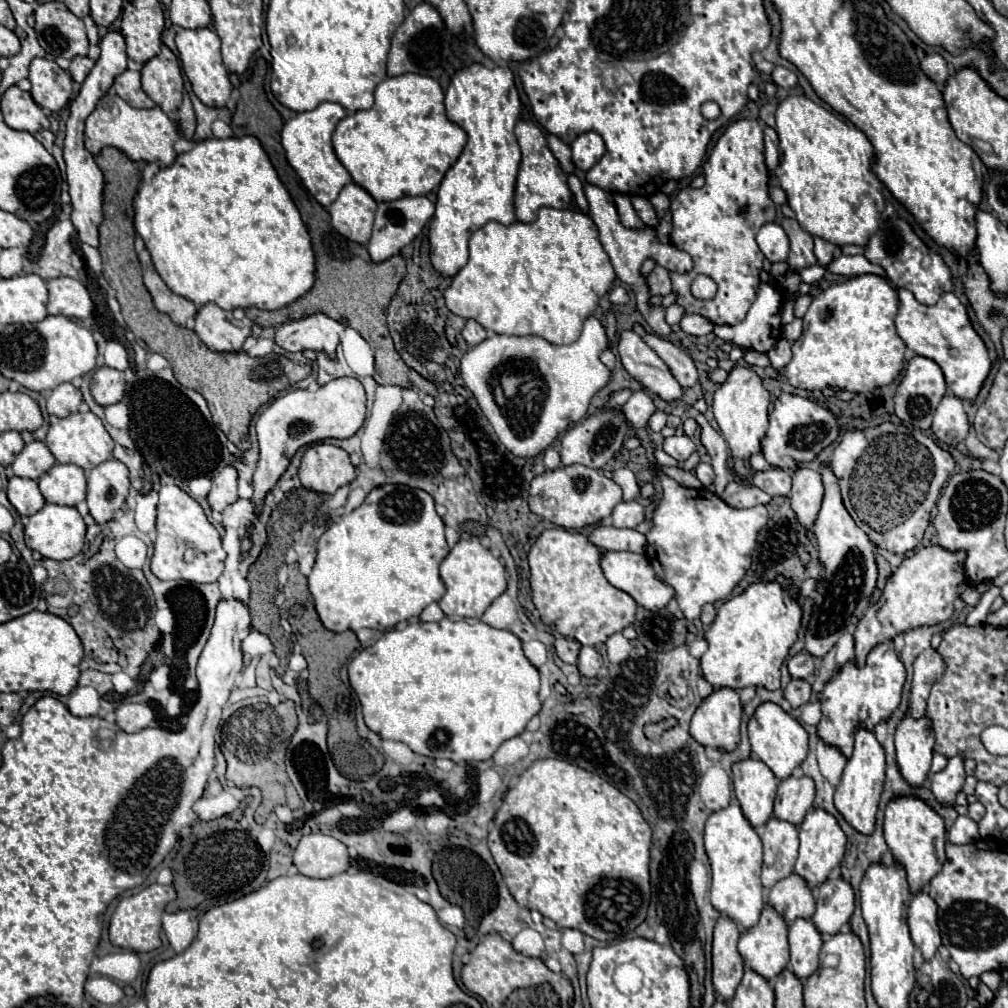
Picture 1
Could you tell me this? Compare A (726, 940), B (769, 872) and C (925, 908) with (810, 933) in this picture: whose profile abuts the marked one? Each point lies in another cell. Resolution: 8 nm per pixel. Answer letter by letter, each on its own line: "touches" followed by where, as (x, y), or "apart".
A: apart
B: apart
C: apart

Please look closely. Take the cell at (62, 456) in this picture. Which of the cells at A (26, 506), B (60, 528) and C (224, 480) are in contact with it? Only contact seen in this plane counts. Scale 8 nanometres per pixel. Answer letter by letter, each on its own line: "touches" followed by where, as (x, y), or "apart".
A: apart
B: apart
C: apart

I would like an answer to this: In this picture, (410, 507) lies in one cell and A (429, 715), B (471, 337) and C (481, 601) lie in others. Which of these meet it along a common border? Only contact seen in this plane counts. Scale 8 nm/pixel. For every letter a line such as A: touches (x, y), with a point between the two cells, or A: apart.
A: touches (426, 606)
B: apart
C: touches (440, 576)

